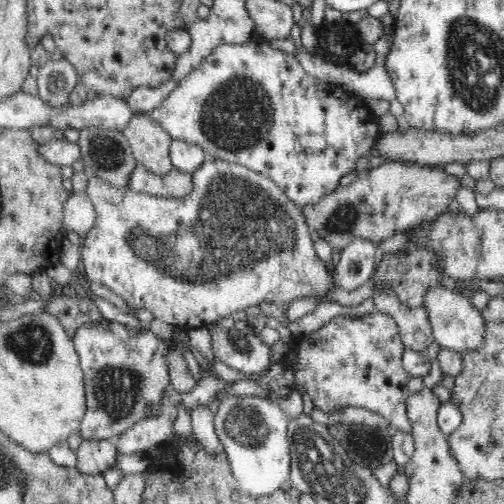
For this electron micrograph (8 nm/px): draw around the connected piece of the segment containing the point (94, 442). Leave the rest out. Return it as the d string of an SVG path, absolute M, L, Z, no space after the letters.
M84 439L75 451L78 471L84 475L101 475L115 465L117 446L113 440Z

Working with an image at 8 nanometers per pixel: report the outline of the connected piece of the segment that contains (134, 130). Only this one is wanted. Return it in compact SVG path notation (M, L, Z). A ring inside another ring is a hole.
M135 113L122 131L138 165L148 170L168 172L174 168L169 157L171 136L152 115Z

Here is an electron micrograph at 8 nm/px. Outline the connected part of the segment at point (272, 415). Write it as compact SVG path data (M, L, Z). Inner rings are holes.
M226 395L214 414L216 435L224 446L234 479L252 496L268 496L290 484L288 420L278 403L253 395Z

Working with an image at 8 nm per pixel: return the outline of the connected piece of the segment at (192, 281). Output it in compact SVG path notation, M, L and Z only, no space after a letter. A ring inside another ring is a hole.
M208 158L193 172L193 192L182 198L154 197L150 194L131 192L128 189L119 189L98 176L88 177L85 194L92 201L96 212L94 226L88 230L88 236L84 244L80 245L84 272L88 280L98 282L120 296L126 303L135 308L150 310L154 318L160 318L174 326L188 325L189 327L204 327L216 324L222 318L228 317L232 312L246 310L248 306L256 306L262 302L274 302L284 304L292 302L296 298L312 296L320 300L328 300L328 292L332 286L332 272L328 272L326 264L318 258L318 254L312 244L311 232L306 226L303 208L288 195L284 194L275 182L272 182L265 174L248 169L245 166L233 164L222 159Z

